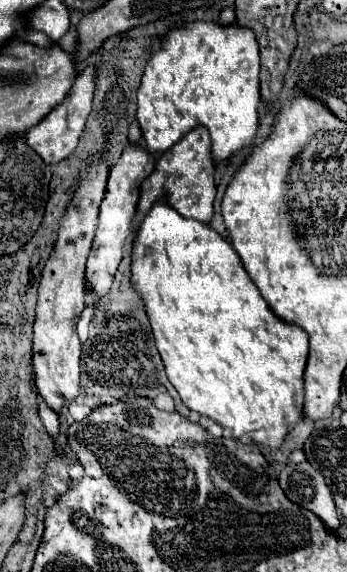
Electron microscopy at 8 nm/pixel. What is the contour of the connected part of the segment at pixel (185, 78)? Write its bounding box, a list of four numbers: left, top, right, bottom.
[137,21,259,159]

